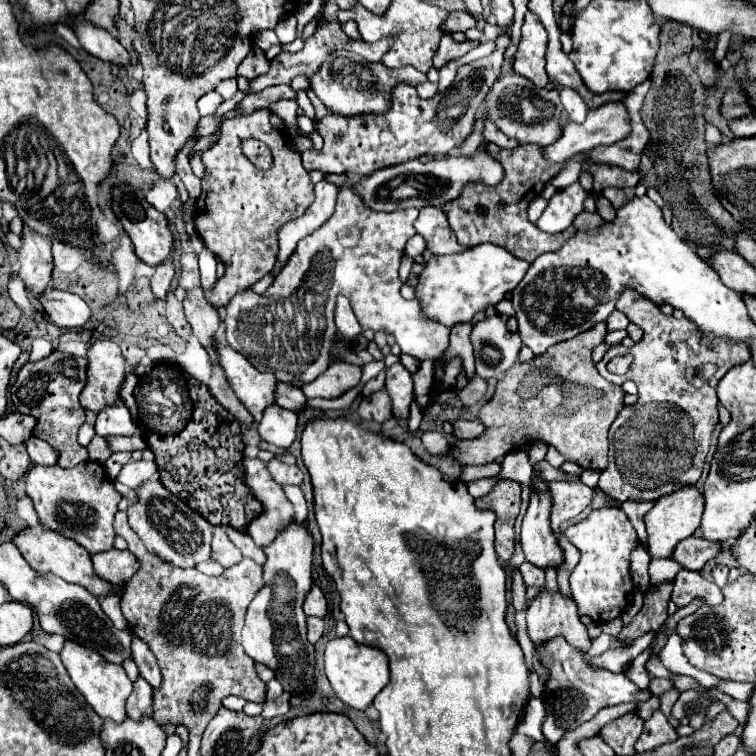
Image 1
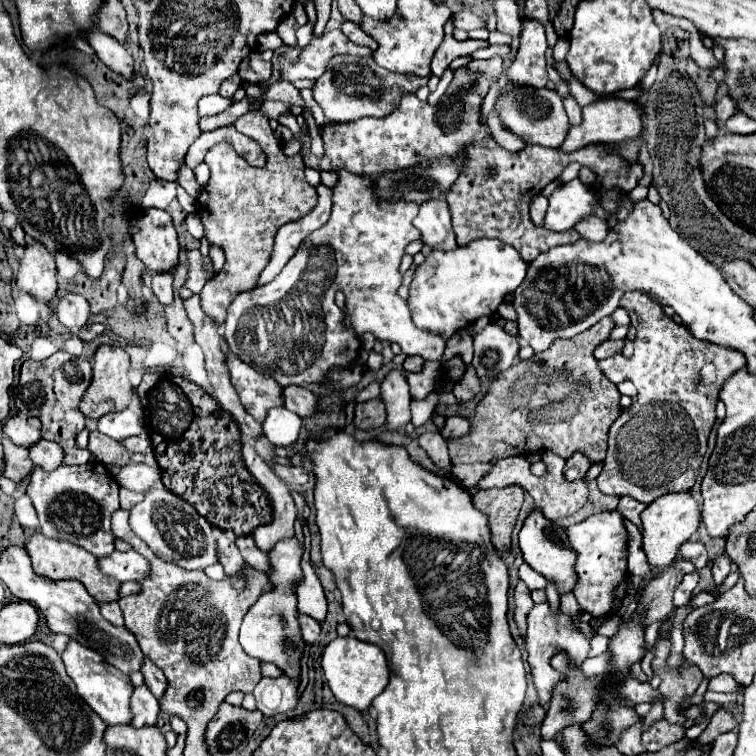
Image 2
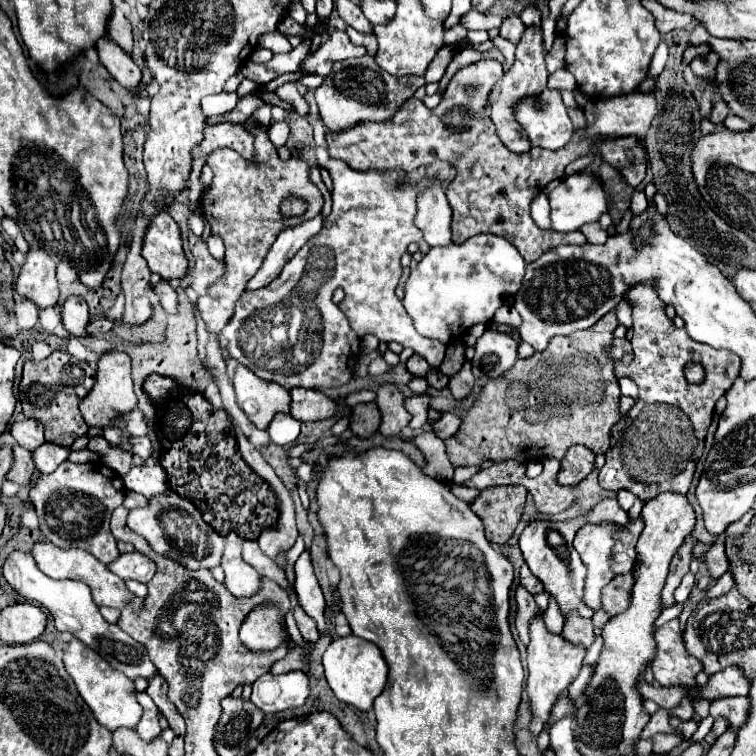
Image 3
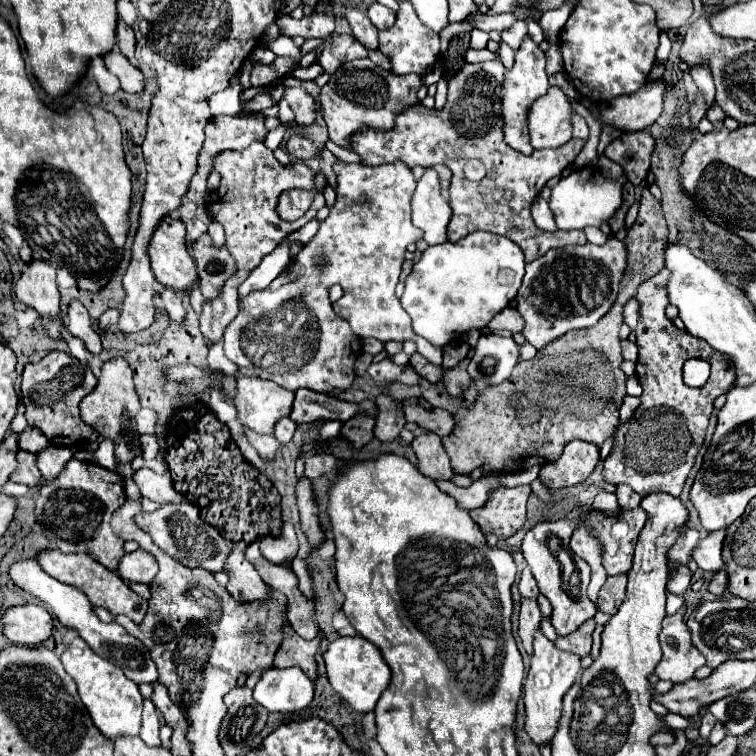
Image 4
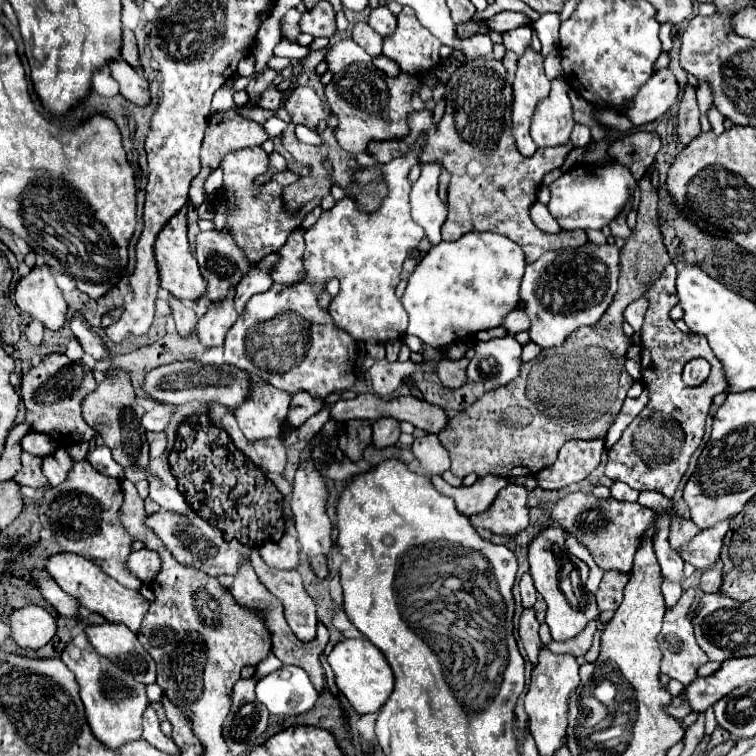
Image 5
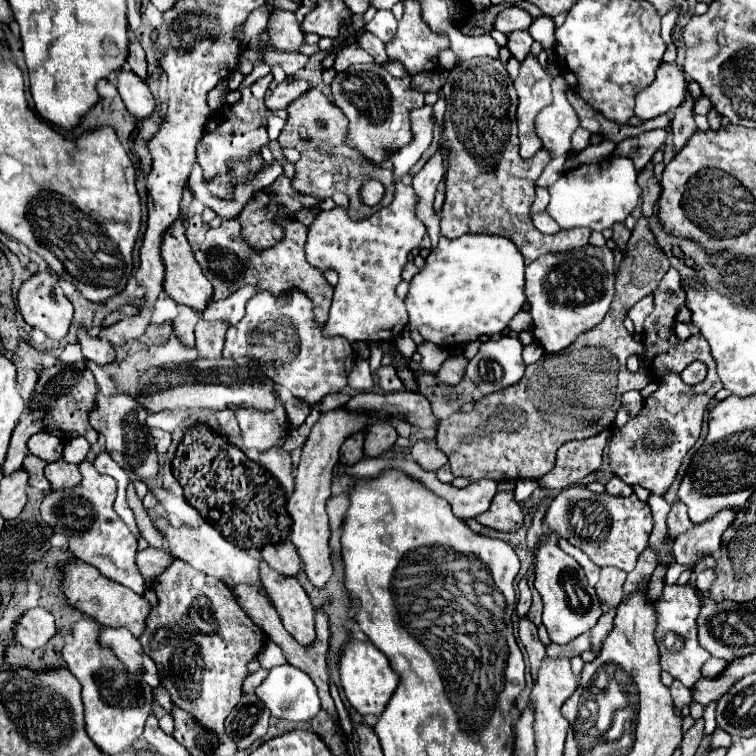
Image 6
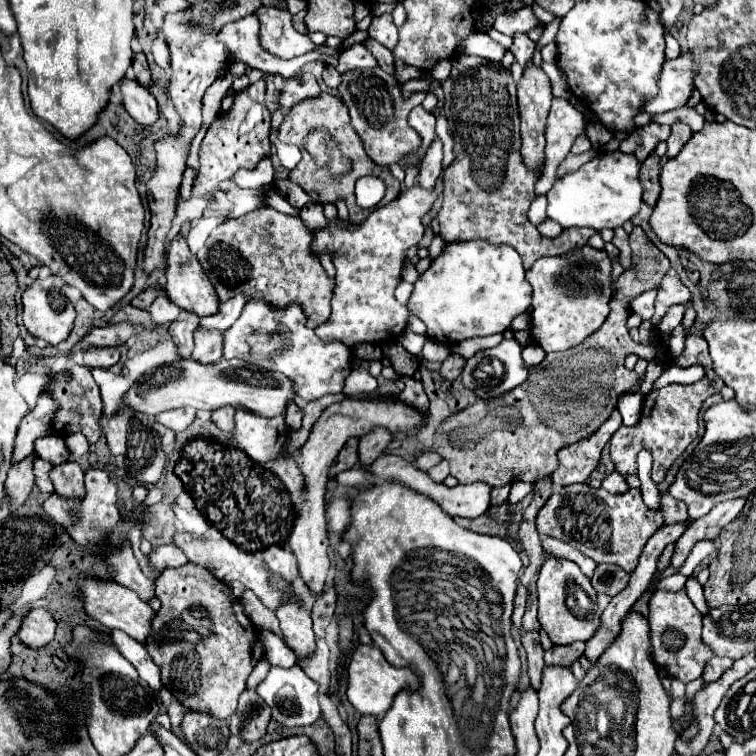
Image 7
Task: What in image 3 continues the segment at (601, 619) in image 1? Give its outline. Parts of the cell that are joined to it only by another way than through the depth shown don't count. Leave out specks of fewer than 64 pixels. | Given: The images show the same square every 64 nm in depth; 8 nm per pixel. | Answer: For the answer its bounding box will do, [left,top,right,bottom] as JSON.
[574,522,618,612]

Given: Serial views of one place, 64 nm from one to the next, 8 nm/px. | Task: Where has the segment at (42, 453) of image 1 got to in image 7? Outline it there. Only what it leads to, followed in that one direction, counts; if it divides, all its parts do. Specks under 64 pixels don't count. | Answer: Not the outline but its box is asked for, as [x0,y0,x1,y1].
[50,462,84,498]

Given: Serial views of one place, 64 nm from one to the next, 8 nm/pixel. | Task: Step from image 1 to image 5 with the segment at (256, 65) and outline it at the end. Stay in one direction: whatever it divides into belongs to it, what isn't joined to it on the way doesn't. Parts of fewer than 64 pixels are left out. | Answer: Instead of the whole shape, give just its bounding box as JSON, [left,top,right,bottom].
[246,68,278,106]

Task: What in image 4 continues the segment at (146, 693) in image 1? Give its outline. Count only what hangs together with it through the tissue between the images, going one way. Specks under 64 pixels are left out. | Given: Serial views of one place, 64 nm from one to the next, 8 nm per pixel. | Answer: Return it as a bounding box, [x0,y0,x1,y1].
[140,698,160,746]

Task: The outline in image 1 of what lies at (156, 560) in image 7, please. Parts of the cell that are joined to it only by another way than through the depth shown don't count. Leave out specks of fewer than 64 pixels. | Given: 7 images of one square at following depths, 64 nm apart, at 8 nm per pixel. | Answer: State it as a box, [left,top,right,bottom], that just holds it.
[92,548,138,586]

